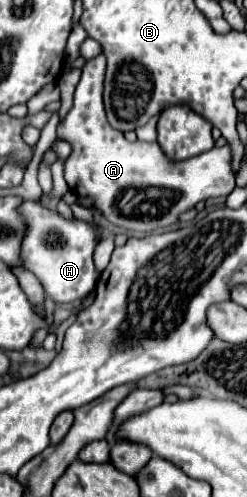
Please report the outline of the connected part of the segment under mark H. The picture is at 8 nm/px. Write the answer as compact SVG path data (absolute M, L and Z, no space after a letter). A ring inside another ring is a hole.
M25 201L23 215L27 217L29 223L27 237L23 239L23 247L21 247L25 269L39 277L43 289L57 303L71 303L83 299L99 279L99 273L95 271L93 265L93 249L97 245L93 225L83 223L79 219L65 221L59 213L43 207L37 201ZM49 233L59 235L57 243L49 243L45 239Z

